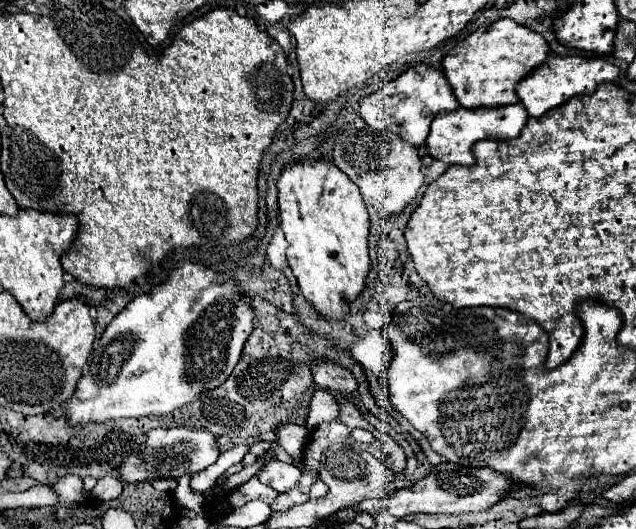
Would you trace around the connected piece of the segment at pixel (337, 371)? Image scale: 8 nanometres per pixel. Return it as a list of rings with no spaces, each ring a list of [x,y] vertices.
[[[319,362],[313,364],[313,380],[321,390],[331,392],[333,396],[351,398],[351,394],[357,390],[357,382],[353,374],[341,366],[335,366],[331,362]]]

